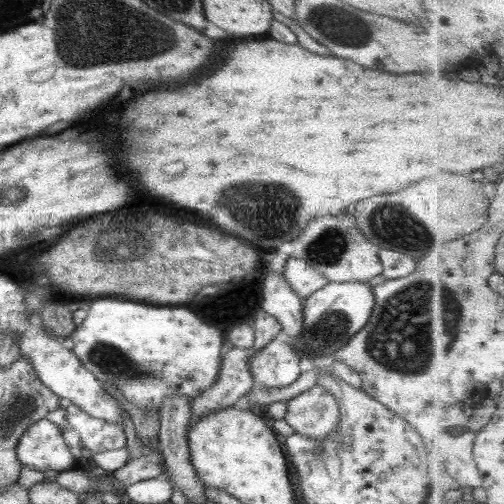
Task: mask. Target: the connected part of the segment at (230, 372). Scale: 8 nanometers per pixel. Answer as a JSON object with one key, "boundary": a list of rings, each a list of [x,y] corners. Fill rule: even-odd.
{"boundary":[[[234,347],[223,354],[215,384],[190,402],[190,421],[217,409],[231,407],[238,396],[250,392],[255,385],[247,370],[248,358],[247,351]]]}

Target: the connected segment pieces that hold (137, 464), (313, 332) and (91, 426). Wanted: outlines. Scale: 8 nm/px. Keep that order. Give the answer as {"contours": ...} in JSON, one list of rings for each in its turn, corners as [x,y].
{"contours":[[[[155,446],[147,457],[129,458],[122,468],[115,470],[111,475],[114,476],[116,486],[123,491],[126,486],[135,482],[159,478],[162,474],[161,460],[163,458],[160,448]]],[[[328,282],[306,296],[302,301],[303,328],[299,333],[299,342],[290,344],[293,352],[301,353],[300,356],[312,364],[319,357],[332,359],[335,350],[343,348],[369,320],[374,303],[370,288],[367,283],[361,282]]],[[[63,403],[63,406],[65,426],[77,432],[82,448],[89,450],[91,456],[104,450],[124,448],[126,438],[122,431],[123,425],[93,418],[73,404]]]]}

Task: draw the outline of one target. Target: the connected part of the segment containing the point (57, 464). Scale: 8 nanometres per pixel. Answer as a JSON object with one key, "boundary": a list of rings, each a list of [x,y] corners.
{"boundary":[[[44,417],[27,427],[19,437],[16,458],[28,468],[43,473],[45,470],[64,472],[72,469],[75,459],[61,438],[62,429]]]}

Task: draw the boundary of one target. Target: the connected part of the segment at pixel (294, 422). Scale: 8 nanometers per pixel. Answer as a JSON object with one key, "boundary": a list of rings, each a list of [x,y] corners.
{"boundary":[[[315,385],[286,401],[283,420],[297,434],[314,441],[329,440],[338,421],[338,404],[325,388]]]}

